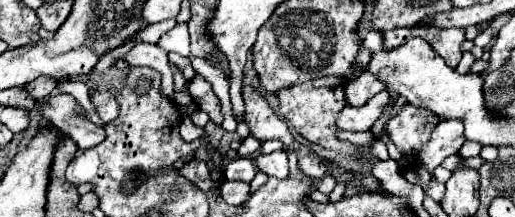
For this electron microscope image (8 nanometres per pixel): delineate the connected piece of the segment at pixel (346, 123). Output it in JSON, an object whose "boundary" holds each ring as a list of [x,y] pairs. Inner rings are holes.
{"boundary":[[[383,90],[377,96],[373,96],[367,104],[363,104],[361,108],[345,106],[345,110],[341,112],[341,118],[339,118],[339,126],[341,126],[341,130],[351,130],[351,132],[369,130],[373,126],[373,122],[379,118],[379,114],[383,112],[383,108],[389,104],[391,104],[391,96],[387,90]]]}

